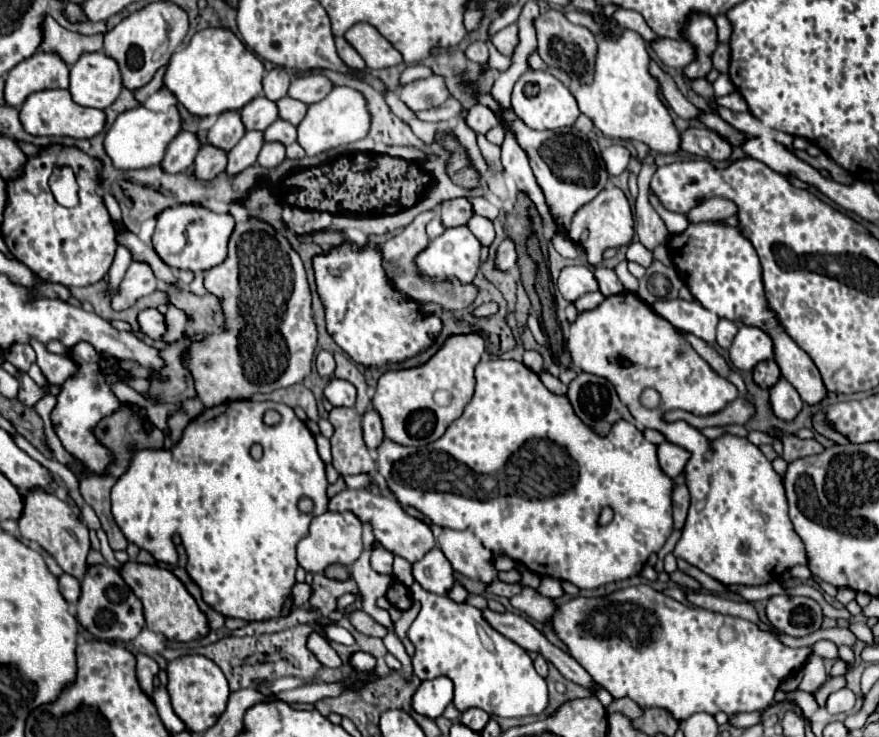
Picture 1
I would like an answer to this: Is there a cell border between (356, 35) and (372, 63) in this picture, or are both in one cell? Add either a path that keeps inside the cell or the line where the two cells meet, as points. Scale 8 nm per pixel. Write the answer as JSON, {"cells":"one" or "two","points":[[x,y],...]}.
{"cells":"one","points":[[362,49]]}

